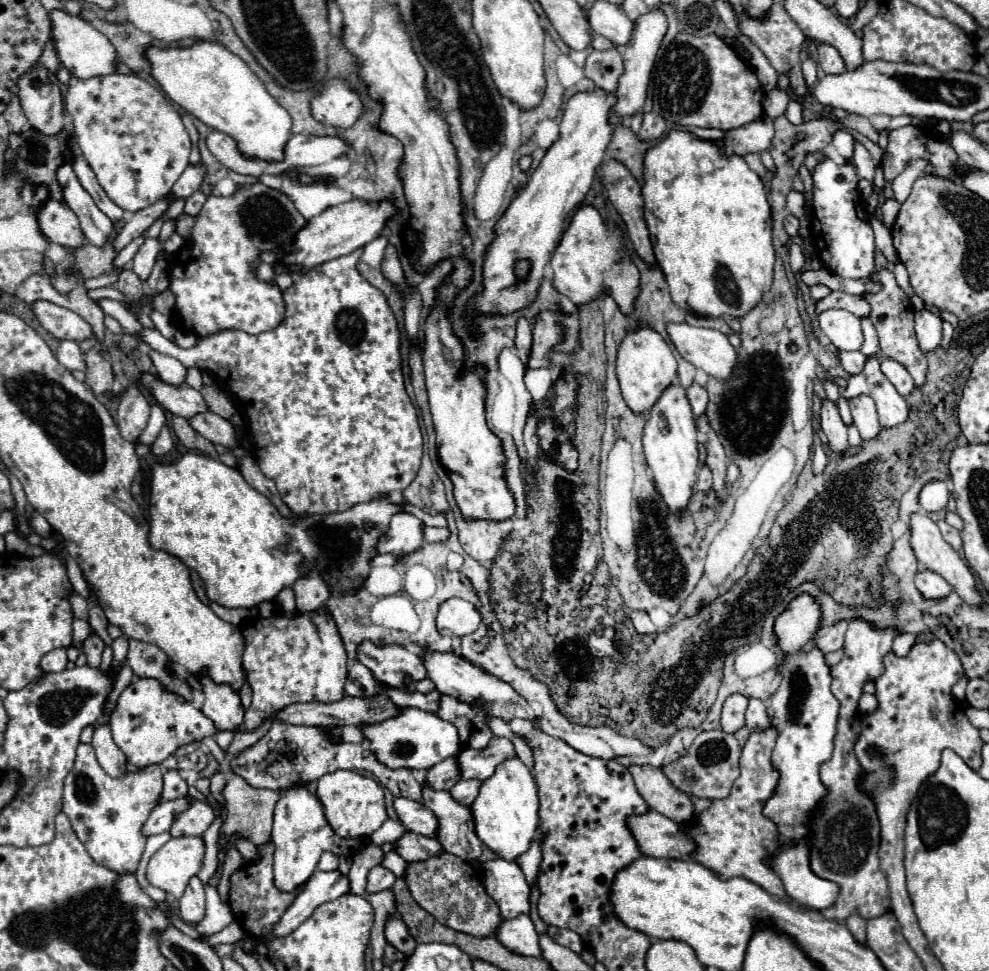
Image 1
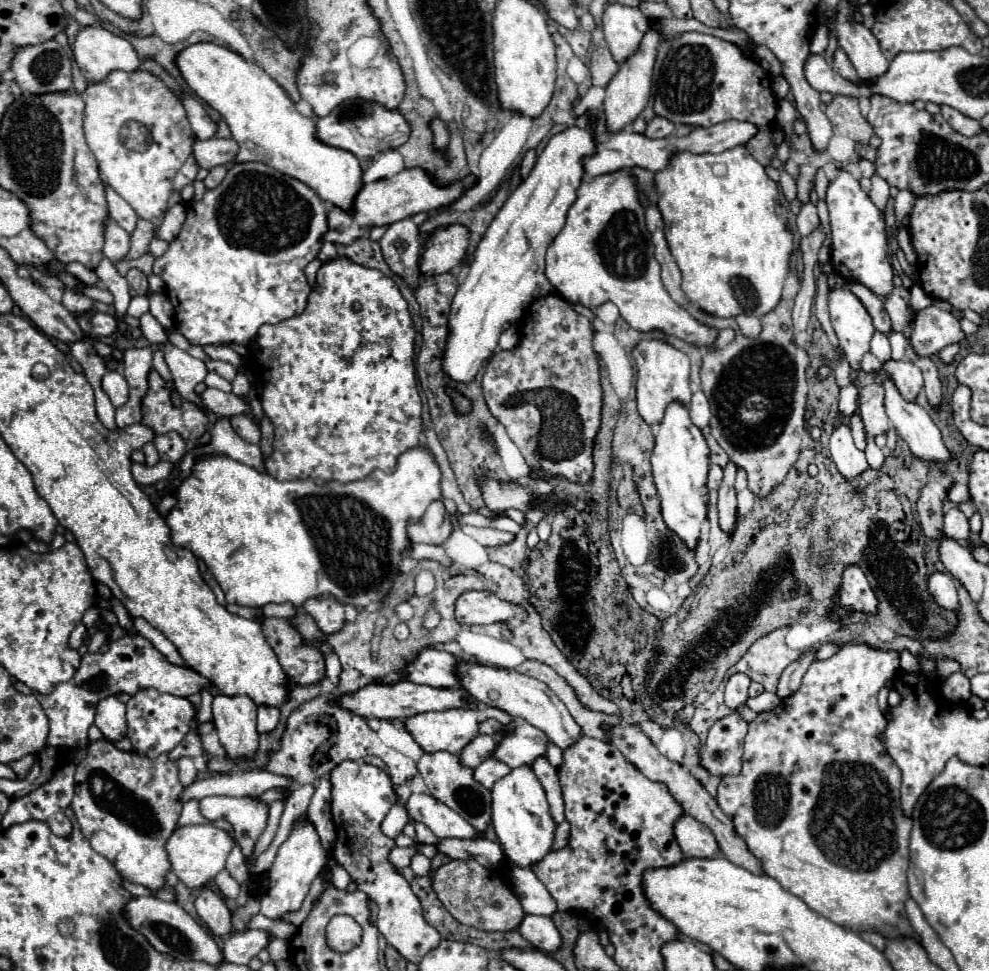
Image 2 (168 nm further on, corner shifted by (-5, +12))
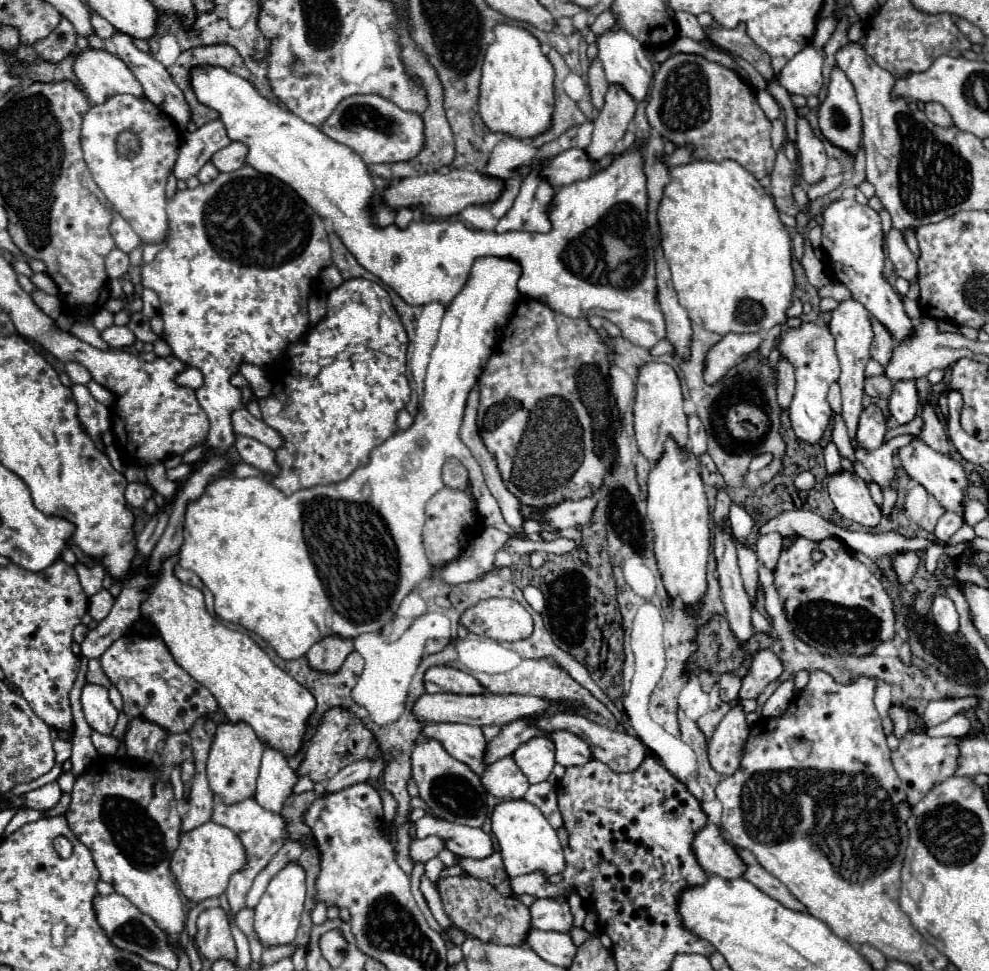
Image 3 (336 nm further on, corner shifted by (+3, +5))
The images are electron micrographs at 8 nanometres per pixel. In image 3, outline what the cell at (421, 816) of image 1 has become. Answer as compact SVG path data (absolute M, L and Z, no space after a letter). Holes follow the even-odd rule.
M425 815L415 821L417 839L425 839L429 835L437 835L445 841L445 847L461 857L483 859L493 853L491 837L483 829L473 829L465 825L457 825L433 815Z

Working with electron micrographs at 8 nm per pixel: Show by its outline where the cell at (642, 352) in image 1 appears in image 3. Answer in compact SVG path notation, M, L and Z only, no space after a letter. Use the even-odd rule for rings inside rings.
M649 361L639 367L637 377L637 397L635 397L635 437L641 453L655 463L663 451L663 443L669 435L679 445L687 445L687 415L683 411L683 393L681 393L681 381L675 373L675 369L667 363Z

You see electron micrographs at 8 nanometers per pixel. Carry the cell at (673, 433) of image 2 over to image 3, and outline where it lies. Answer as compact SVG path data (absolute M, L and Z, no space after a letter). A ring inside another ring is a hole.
M667 437L663 453L647 477L647 517L655 533L657 565L669 595L687 607L697 607L699 597L707 591L705 573L711 553L709 505L697 467L699 459L687 447L677 445L673 437Z

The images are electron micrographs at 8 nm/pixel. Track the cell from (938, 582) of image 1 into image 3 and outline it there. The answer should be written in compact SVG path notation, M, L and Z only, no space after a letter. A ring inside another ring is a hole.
M947 595L933 597L933 619L937 621L939 629L945 633L953 633L959 629L959 615L955 609L955 603Z

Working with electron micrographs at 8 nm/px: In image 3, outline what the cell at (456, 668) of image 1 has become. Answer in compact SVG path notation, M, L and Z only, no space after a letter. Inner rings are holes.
M561 729L561 733L549 733L549 739L555 745L555 761L563 767L583 765L593 757L589 745L581 737L573 737L573 733Z

